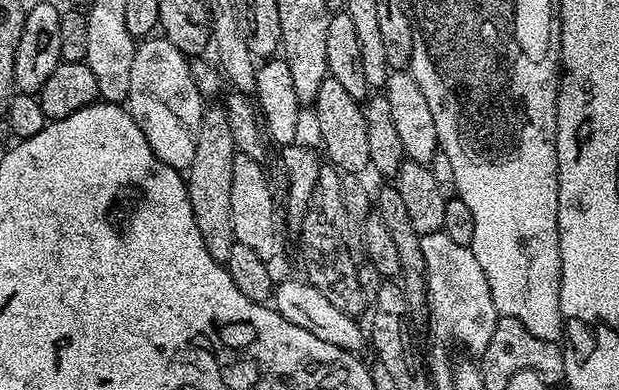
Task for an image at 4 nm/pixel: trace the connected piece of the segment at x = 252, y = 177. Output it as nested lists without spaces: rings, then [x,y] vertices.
[[[236,154],[234,159],[234,175],[230,182],[230,223],[234,227],[236,244],[242,247],[250,247],[250,251],[258,254],[258,259],[275,263],[284,257],[284,249],[280,246],[280,237],[276,234],[276,209],[278,213],[278,201],[272,198],[272,185],[264,174],[265,166],[261,162],[250,159],[250,155]]]

